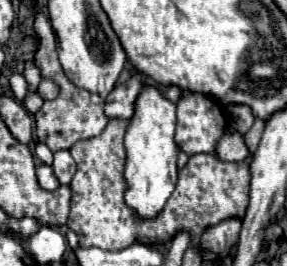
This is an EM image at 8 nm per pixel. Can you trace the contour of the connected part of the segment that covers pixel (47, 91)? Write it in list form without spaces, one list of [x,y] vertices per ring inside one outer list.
[[[41,79],[37,93],[41,99],[55,99],[59,95],[59,87],[51,79]]]

